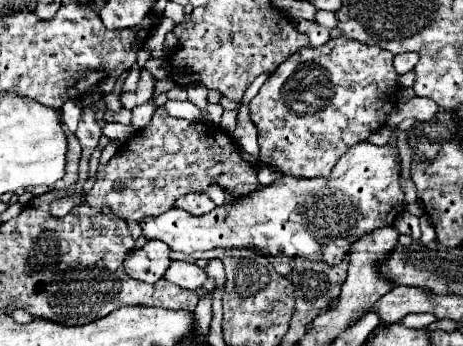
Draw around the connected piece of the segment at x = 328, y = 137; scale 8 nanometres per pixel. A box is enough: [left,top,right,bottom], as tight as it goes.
[248,36,398,178]

